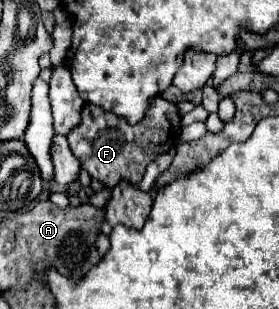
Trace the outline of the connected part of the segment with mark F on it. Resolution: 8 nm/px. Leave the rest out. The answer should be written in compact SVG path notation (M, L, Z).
M162 96L150 100L144 118L136 124L130 124L122 116L116 116L114 112L106 112L94 104L84 104L80 116L82 116L80 124L74 126L68 134L72 154L80 160L82 168L86 168L88 174L100 180L104 186L112 186L120 180L140 184L146 166L156 156L168 152L178 142L182 132L180 112L176 104L168 102Z

